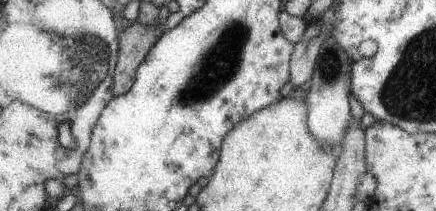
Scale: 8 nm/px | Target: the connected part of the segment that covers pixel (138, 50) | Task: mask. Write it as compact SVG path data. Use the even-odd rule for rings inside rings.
M134 22L119 34L119 54L114 68L114 96L125 94L134 84L138 66L153 48L159 35L165 31L162 24L147 26L146 23Z

